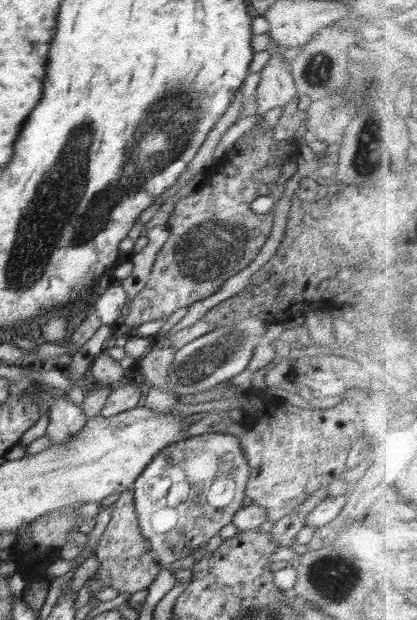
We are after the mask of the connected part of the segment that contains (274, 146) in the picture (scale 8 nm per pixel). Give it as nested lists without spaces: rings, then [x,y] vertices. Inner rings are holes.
[[[257,117],[257,122],[251,130],[254,142],[246,149],[242,149],[240,153],[232,151],[230,157],[233,157],[234,160],[228,167],[222,170],[216,168],[216,171],[208,169],[205,172],[205,180],[190,195],[182,197],[174,205],[166,223],[170,235],[162,249],[156,253],[156,261],[148,274],[146,285],[128,303],[128,313],[124,315],[123,331],[132,332],[142,323],[164,319],[182,307],[190,307],[192,303],[218,293],[224,285],[224,281],[248,267],[260,253],[262,245],[266,243],[272,230],[274,213],[271,210],[264,214],[257,214],[251,210],[250,204],[260,195],[268,195],[268,197],[273,197],[274,201],[278,201],[284,194],[287,181],[298,169],[296,139],[274,141],[273,131],[264,132],[263,128],[261,129],[262,124],[266,125],[264,117]],[[270,165],[280,167],[280,176],[274,182],[264,183],[254,176],[262,167],[270,167]]]

